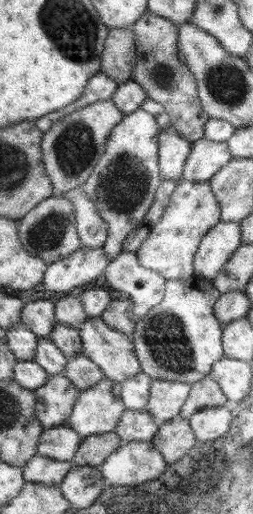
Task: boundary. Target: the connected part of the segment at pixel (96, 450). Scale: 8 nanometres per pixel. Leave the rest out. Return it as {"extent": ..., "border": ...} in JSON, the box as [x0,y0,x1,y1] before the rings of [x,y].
{"extent":[72,432,124,468],"border":[[[115,432],[87,436],[83,439],[83,443],[72,462],[79,466],[100,468],[106,462],[106,459],[124,443],[123,438]]]}

